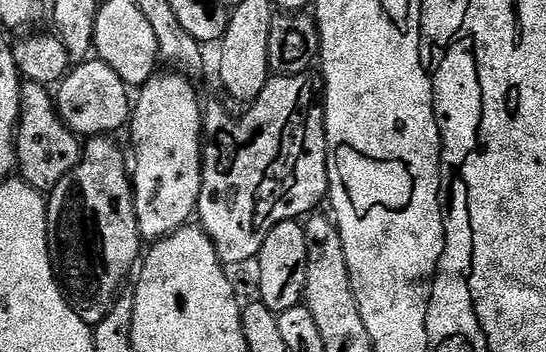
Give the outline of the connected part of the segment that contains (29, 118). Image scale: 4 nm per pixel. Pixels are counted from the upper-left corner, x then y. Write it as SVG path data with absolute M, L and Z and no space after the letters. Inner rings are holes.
M25 80L21 86L21 113L17 119L17 167L20 179L42 194L53 191L65 175L81 160L82 141L65 126L57 114L57 105L44 84Z

